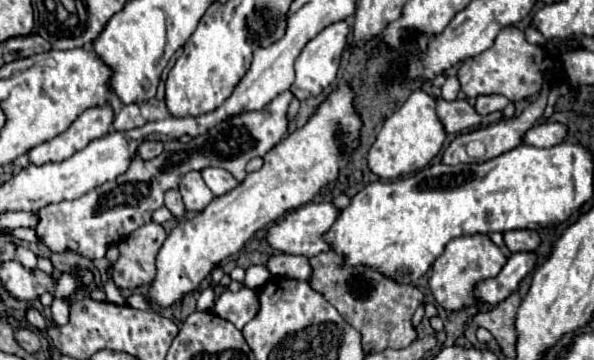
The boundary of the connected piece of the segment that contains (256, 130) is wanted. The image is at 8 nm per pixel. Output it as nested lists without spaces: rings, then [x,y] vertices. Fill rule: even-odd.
[[[284,91],[260,111],[234,115],[230,121],[222,121],[218,127],[192,137],[190,143],[170,141],[166,143],[166,151],[150,161],[134,155],[126,175],[120,175],[120,183],[110,181],[74,201],[66,200],[42,207],[38,211],[38,237],[48,245],[48,249],[56,253],[72,249],[88,259],[102,259],[110,245],[122,241],[138,227],[150,223],[152,213],[164,207],[164,193],[168,189],[178,189],[180,175],[186,175],[192,169],[202,171],[206,167],[222,167],[230,171],[236,181],[244,181],[246,163],[252,157],[264,157],[266,151],[270,151],[284,137],[288,129],[288,105],[292,97],[294,95],[290,91]]]

